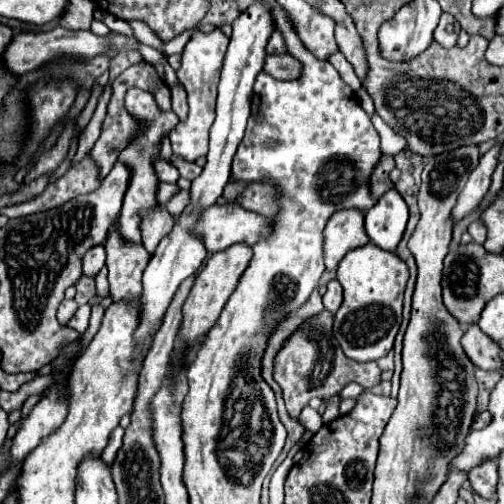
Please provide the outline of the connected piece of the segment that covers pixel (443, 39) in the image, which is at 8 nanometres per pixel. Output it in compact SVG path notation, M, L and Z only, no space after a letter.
M443 13L439 19L439 25L435 29L435 41L441 43L443 47L453 47L459 31L461 31L461 25L455 21L455 17L449 13Z

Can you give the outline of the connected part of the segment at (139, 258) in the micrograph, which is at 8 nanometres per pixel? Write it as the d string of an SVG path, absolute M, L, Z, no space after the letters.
M117 235L107 237L105 251L113 303L137 301L141 295L141 273L151 259L149 253L143 247L121 247Z

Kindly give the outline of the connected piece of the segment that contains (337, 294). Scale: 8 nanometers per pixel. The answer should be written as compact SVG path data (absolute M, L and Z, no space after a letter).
M331 279L327 283L327 291L323 295L323 305L329 313L337 313L337 309L341 307L341 301L343 301L343 289L337 279Z

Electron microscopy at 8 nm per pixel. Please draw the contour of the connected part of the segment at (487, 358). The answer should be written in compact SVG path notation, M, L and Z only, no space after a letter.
M469 325L463 335L463 349L479 369L499 369L499 345L489 339L479 325Z

